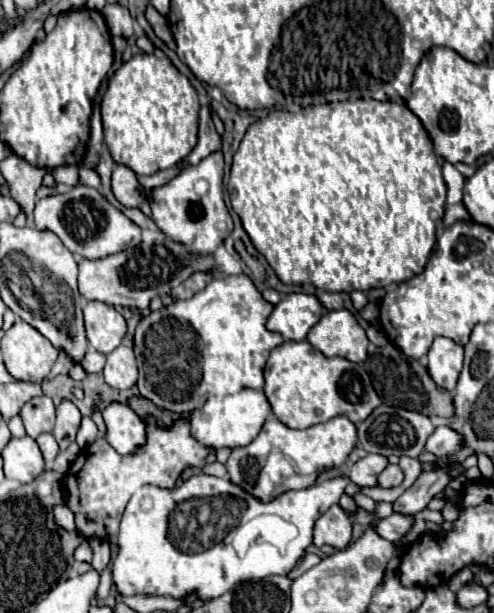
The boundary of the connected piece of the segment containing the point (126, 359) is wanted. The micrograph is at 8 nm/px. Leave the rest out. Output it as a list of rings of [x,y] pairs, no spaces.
[[[119,345],[115,351],[111,351],[107,355],[107,363],[105,363],[105,381],[113,387],[113,389],[129,389],[137,383],[137,363],[135,363],[135,355],[131,347]]]

